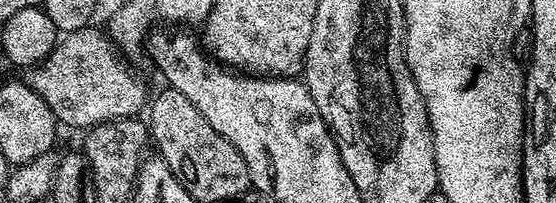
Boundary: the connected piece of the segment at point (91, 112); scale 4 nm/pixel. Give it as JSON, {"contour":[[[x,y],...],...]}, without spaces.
{"contour":[[[89,25],[77,32],[63,34],[61,41],[49,51],[46,58],[34,63],[26,71],[25,82],[46,104],[56,123],[90,128],[109,120],[136,117],[148,105],[149,93],[143,87],[142,80],[127,67],[126,61],[128,59],[102,29]]]}

